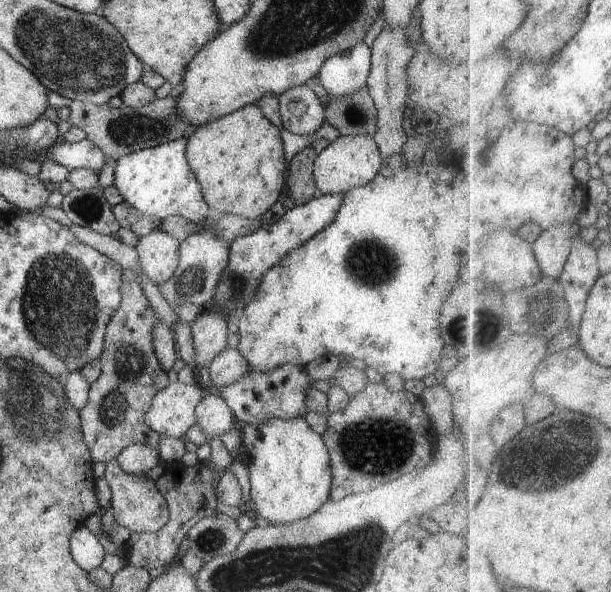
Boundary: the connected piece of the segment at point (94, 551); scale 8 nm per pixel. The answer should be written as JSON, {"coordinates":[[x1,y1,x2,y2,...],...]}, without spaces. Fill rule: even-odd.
{"coordinates":[[85,524,76,527,69,536,69,549,74,562,77,562,78,566,81,566,82,570,87,573,98,568,107,553,100,540]]}

